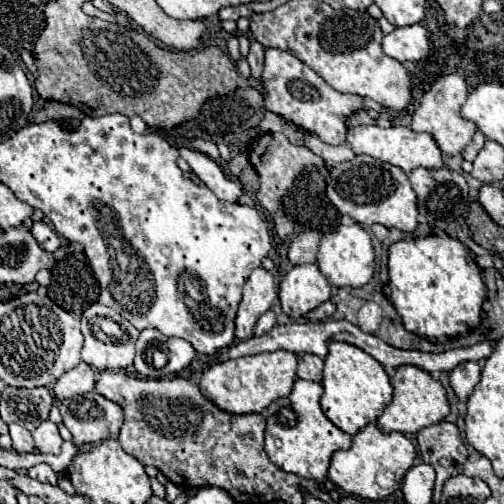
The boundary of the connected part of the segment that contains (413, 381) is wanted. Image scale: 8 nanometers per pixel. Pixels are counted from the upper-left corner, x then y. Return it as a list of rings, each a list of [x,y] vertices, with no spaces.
[[[400,366],[392,378],[392,388],[394,388],[394,400],[376,422],[376,426],[384,434],[390,434],[390,432],[416,434],[426,426],[442,422],[450,412],[444,386],[418,366]]]

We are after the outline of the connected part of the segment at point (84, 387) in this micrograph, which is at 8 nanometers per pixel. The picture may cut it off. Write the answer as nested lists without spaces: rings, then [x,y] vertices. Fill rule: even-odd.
[[[80,362],[76,368],[68,370],[66,374],[62,374],[56,384],[54,384],[54,394],[56,398],[64,400],[64,398],[74,398],[86,392],[94,390],[94,382],[96,382],[96,374],[94,370],[86,364]]]

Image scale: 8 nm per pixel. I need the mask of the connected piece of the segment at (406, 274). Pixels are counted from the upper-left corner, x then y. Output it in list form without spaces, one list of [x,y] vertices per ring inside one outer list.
[[[446,234],[398,240],[390,246],[388,284],[392,288],[392,304],[408,332],[426,338],[456,338],[478,328],[486,286],[474,258],[470,248]]]

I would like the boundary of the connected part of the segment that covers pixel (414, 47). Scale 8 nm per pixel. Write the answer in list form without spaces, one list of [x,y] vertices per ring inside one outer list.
[[[420,24],[396,28],[394,32],[384,36],[382,48],[390,58],[394,58],[398,62],[424,60],[424,58],[428,58],[428,52],[430,52],[428,32]]]

